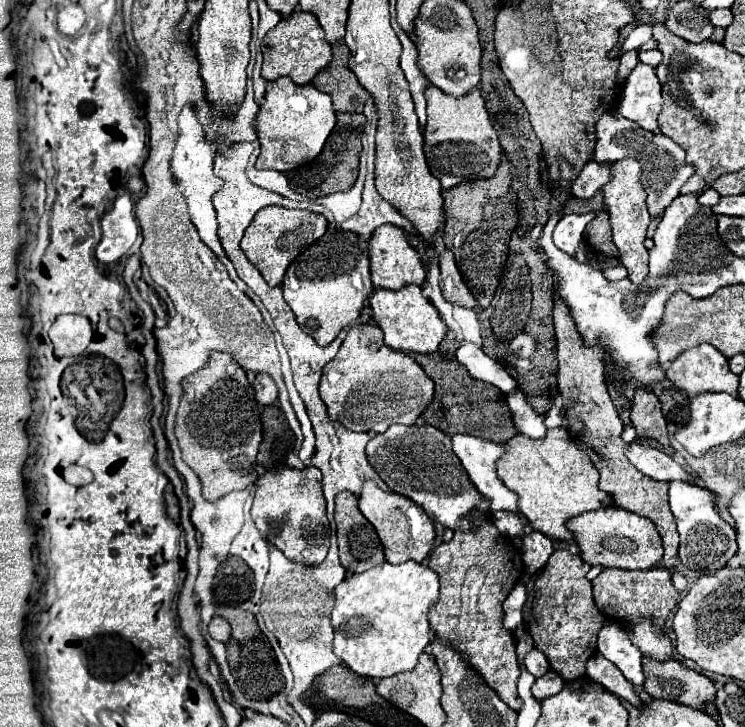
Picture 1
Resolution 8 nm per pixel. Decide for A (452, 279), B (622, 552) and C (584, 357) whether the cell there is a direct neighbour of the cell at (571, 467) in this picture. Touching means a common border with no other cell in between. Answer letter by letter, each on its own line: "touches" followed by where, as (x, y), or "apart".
A: apart
B: touches (581, 514)
C: touches (593, 466)

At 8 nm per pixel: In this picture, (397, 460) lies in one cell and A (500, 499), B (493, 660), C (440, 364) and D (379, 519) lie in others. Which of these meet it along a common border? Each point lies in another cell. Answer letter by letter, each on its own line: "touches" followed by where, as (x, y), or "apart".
A: touches (469, 476)
B: touches (474, 526)
C: touches (437, 428)
D: touches (411, 500)

